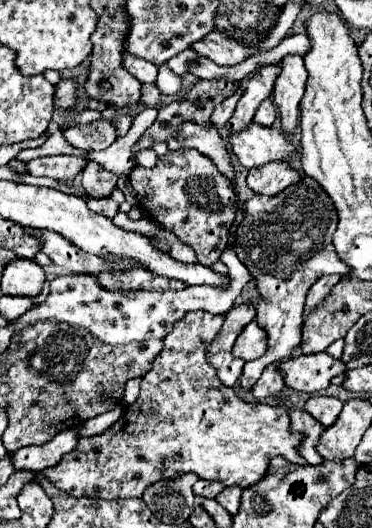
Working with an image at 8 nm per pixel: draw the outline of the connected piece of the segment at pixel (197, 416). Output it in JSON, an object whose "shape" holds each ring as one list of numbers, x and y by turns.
{"shape":[[186,312,184,318,180,318,178,322,174,322,168,338,164,338,164,350,154,358,152,362,152,370,148,374,144,374,142,378,142,384,140,384,140,396,134,404,128,406,128,412,124,412,124,416,112,424,108,430,104,430,102,434,98,436,90,436,90,438,80,438,76,448,70,452,70,454,64,454,64,458,52,466,52,468,46,468,44,472,40,472,44,478,48,478,54,486,58,486,60,490,76,496,76,498,140,498,144,494,144,490,160,480,172,480,172,478,178,478,180,474,186,474,186,472,194,472,198,474,198,478,204,478,204,480,214,480,214,482,222,482,224,486,240,486,240,488,248,488,248,484,252,482,258,482,262,476,264,476,264,470,270,462,270,458,274,456,284,456,288,462,294,462,294,464,306,464,298,454,296,454,296,446,300,444,300,436,298,434,292,434,290,432,290,418,288,418,288,412,284,406,272,406,272,404,262,404,262,402,244,402,242,398,236,396,236,392,232,388,226,388,218,378,216,378,216,372,212,370,212,366,208,366,206,362,206,348,208,344,216,338,216,334,220,332,220,326,224,324,224,316,220,314,208,314,208,312]]}

